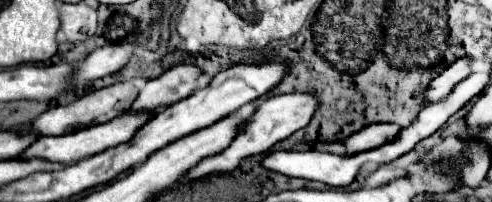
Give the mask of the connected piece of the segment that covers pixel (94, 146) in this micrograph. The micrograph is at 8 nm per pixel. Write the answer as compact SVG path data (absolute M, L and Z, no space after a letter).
M124 114L124 116L118 116L116 120L110 120L106 124L98 124L94 128L84 128L80 132L74 132L74 134L64 134L64 136L42 136L38 138L34 144L30 144L20 156L18 160L34 160L34 158L40 158L40 160L46 160L50 164L74 164L82 158L88 158L88 156L94 156L98 152L104 152L112 146L118 146L122 142L128 142L130 136L144 124L150 120L150 114Z

